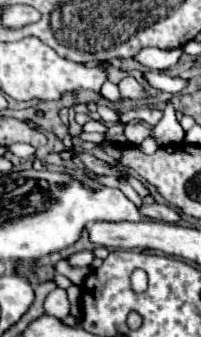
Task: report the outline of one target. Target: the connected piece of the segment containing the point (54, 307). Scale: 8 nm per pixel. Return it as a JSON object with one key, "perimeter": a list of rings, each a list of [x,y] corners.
{"perimeter":[[[57,287],[47,295],[47,299],[45,299],[45,313],[47,315],[63,319],[65,315],[69,315],[69,309],[71,309],[71,303],[67,299],[67,291],[65,289]]]}

